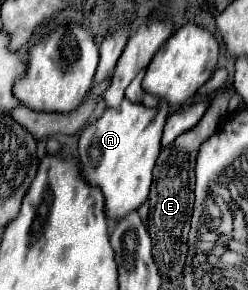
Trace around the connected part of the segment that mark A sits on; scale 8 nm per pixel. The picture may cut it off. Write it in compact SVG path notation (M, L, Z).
M123 101L119 109L105 109L103 117L79 135L79 165L81 177L103 191L105 213L111 225L123 215L137 211L149 197L153 181L153 167L161 151L161 131L167 119L167 103L161 101L157 109L139 103Z

